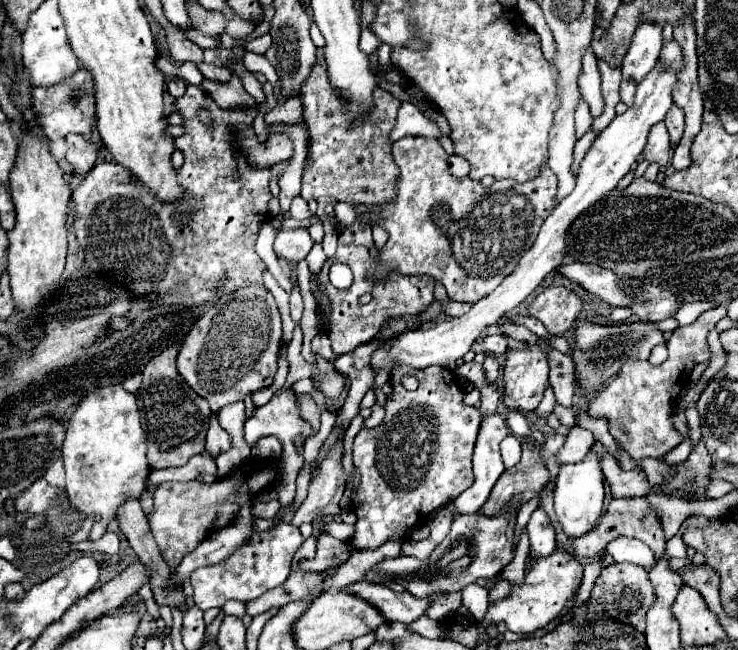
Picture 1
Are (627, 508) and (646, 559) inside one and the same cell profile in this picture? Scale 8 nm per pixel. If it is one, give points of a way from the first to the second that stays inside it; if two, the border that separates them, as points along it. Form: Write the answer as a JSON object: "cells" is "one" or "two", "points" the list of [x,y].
{"cells":"two","points":[[605,552],[608,543],[612,539],[628,536],[640,539],[640,541],[648,545],[649,550],[652,550],[653,558],[656,558],[657,562]]}

